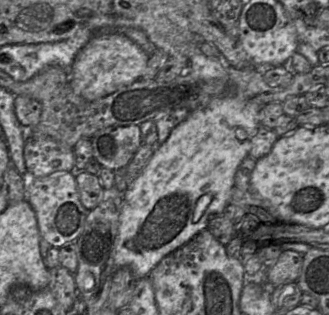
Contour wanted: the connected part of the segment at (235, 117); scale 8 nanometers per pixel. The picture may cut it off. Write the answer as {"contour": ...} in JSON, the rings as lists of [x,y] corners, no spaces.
{"contour":[[[213,98],[208,103],[191,110],[187,118],[172,129],[168,138],[155,149],[153,155],[142,172],[123,194],[118,231],[108,258],[108,265],[111,269],[111,275],[113,275],[117,269],[127,267],[137,279],[147,277],[166,256],[186,245],[199,233],[206,230],[208,224],[214,218],[223,214],[225,208],[229,205],[231,191],[235,187],[234,179],[236,171],[243,159],[246,156],[249,156],[252,140],[260,127],[259,112],[261,107],[261,105],[246,100]]]}

